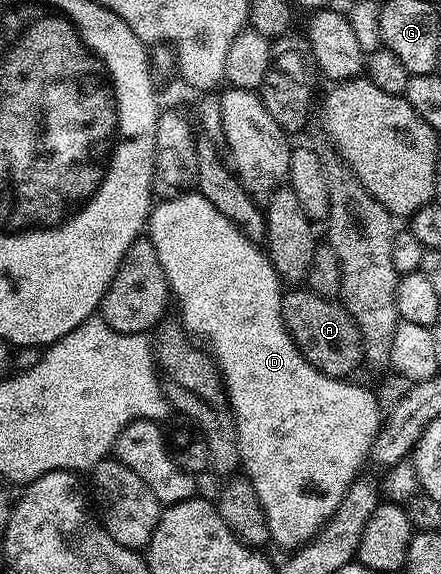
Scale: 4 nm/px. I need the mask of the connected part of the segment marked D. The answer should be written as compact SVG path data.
M183 192L160 202L163 203L160 206L158 203L149 215L149 237L153 248L157 248L157 260L161 260L161 268L165 268L170 297L174 305L175 302L179 305L178 321L192 339L204 338L207 341L206 353L214 362L216 370L219 371L219 377L223 380L223 389L227 391L227 402L231 406L231 415L235 418L242 473L253 484L253 488L257 488L257 500L261 500L261 508L265 508L265 520L269 524L271 542L287 550L286 552L294 552L305 545L319 528L327 523L328 518L333 516L333 512L337 512L337 504L341 504L345 492L349 492L356 478L360 477L362 470L359 469L362 468L363 461L365 463L368 461L371 445L374 444L379 434L379 427L385 421L384 411L382 409L379 411L379 402L375 399L373 391L366 390L363 386L354 386L354 381L351 380L325 376L320 370L313 368L313 364L309 364L305 356L301 356L281 316L284 283L279 273L273 268L270 258L256 243L249 241L229 219L221 216L221 212L217 212L217 208L213 208L213 204L209 204L209 200L205 200L198 192Z

